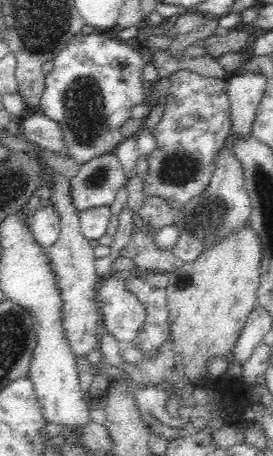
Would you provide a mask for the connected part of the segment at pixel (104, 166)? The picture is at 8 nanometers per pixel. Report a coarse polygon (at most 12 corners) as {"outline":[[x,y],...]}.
{"outline":[[113,151],[68,179],[77,215],[111,207],[125,185]]}

